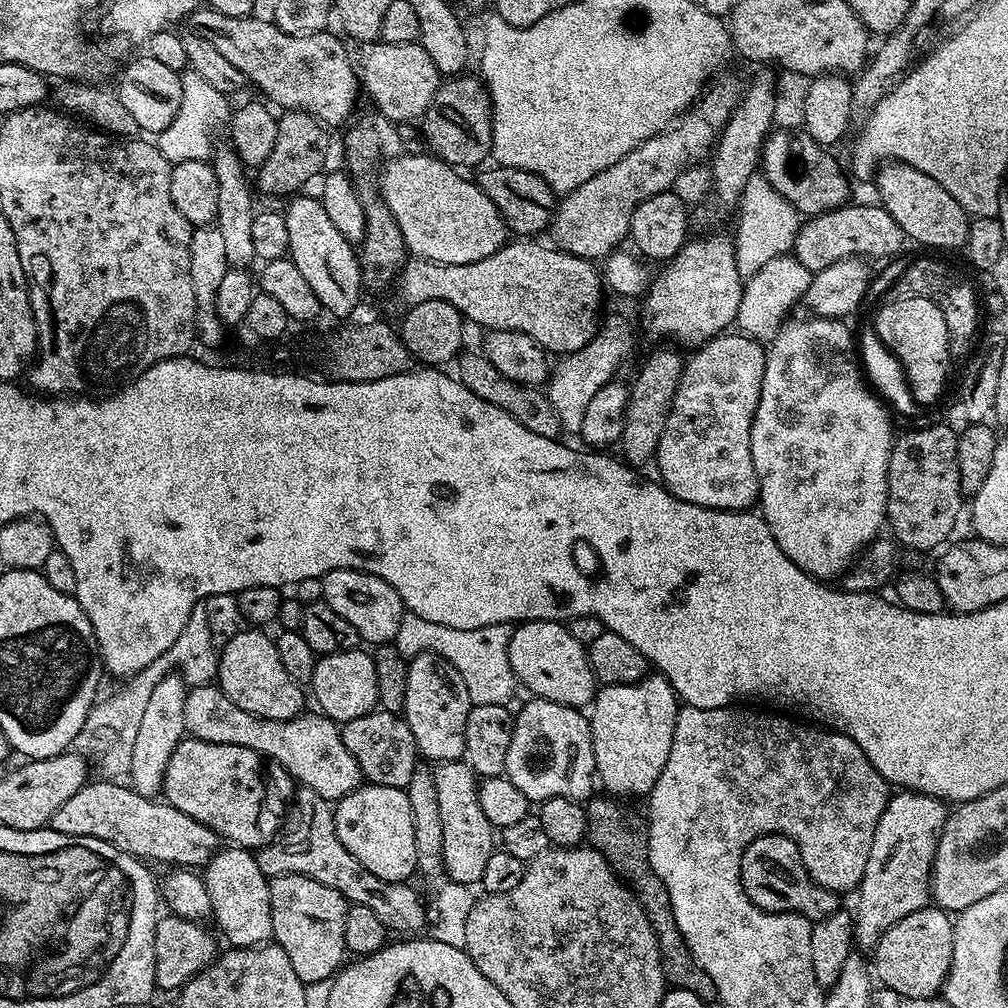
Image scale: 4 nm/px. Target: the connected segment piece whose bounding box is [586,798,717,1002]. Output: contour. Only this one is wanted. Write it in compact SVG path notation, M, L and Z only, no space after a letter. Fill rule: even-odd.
M603 798L587 801L588 814L587 843L614 870L634 894L634 898L642 906L646 918L652 923L656 931L656 941L660 951L660 965L664 971L665 981L671 987L690 990L690 994L698 994L706 1002L717 999L714 978L694 962L694 954L690 954L690 946L686 946L686 938L678 930L678 922L674 918L674 910L670 906L670 894L666 894L666 886L658 874L654 874L654 866L650 866L650 850L648 849L648 826L643 815L640 816L632 808L627 808L627 803L616 798Z

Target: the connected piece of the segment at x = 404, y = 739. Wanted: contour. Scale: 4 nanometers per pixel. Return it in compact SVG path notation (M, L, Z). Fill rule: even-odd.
M373 710L362 714L362 718L350 718L350 722L342 725L340 733L346 750L354 754L354 762L358 762L360 775L367 783L405 790L410 786L410 778L414 778L414 770L418 767L418 749L403 715Z

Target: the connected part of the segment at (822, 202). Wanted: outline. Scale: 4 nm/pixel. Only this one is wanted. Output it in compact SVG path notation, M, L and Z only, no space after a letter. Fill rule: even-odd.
M779 130L769 132L764 139L762 175L801 217L817 216L835 208L843 208L850 200L848 176L843 166L828 153L831 151L825 145L814 142L814 138L807 134L799 135L790 137L784 144L784 136Z

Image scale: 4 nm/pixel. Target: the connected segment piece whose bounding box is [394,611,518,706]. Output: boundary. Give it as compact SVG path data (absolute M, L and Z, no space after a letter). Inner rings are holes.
M405 611L402 626L398 626L398 634L394 641L396 648L405 658L411 658L429 652L438 654L462 674L462 682L466 682L466 690L473 704L490 706L491 704L509 703L508 699L518 689L518 681L510 666L510 638L512 628L506 624L478 626L478 630L454 630L454 626L442 626L438 622L426 622L426 618L418 618L418 614Z

